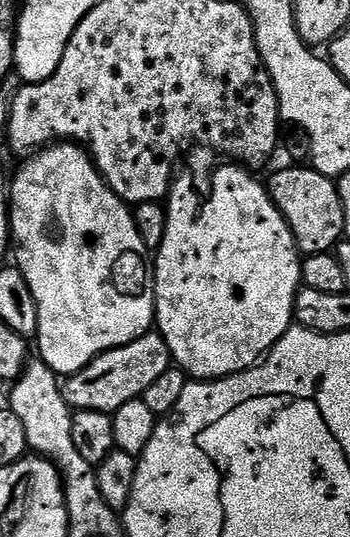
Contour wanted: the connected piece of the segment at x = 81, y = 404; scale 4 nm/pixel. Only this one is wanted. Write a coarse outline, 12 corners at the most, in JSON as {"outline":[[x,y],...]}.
{"outline":[[151,330],[65,377],[71,409],[113,414],[171,367]]}

